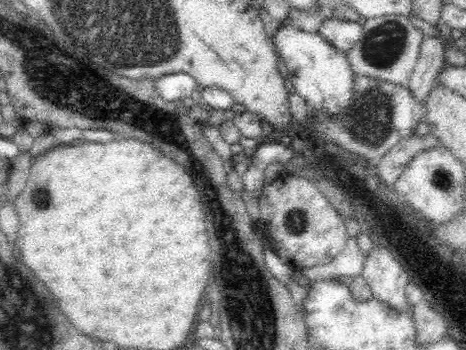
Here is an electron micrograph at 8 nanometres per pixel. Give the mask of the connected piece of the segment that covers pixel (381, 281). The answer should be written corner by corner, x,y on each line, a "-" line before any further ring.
386,241
379,245
373,244
372,251
364,258
361,274
375,298
398,312
409,308
405,294
410,283
409,276
392,255

